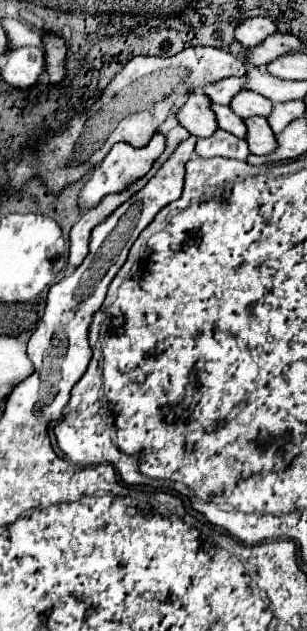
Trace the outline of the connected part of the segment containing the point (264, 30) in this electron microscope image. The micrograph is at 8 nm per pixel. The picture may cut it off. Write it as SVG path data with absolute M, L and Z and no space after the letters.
M255 17L255 19L243 21L237 27L235 39L251 49L251 47L261 45L269 35L275 35L275 33L279 33L275 21L271 21L269 17Z

